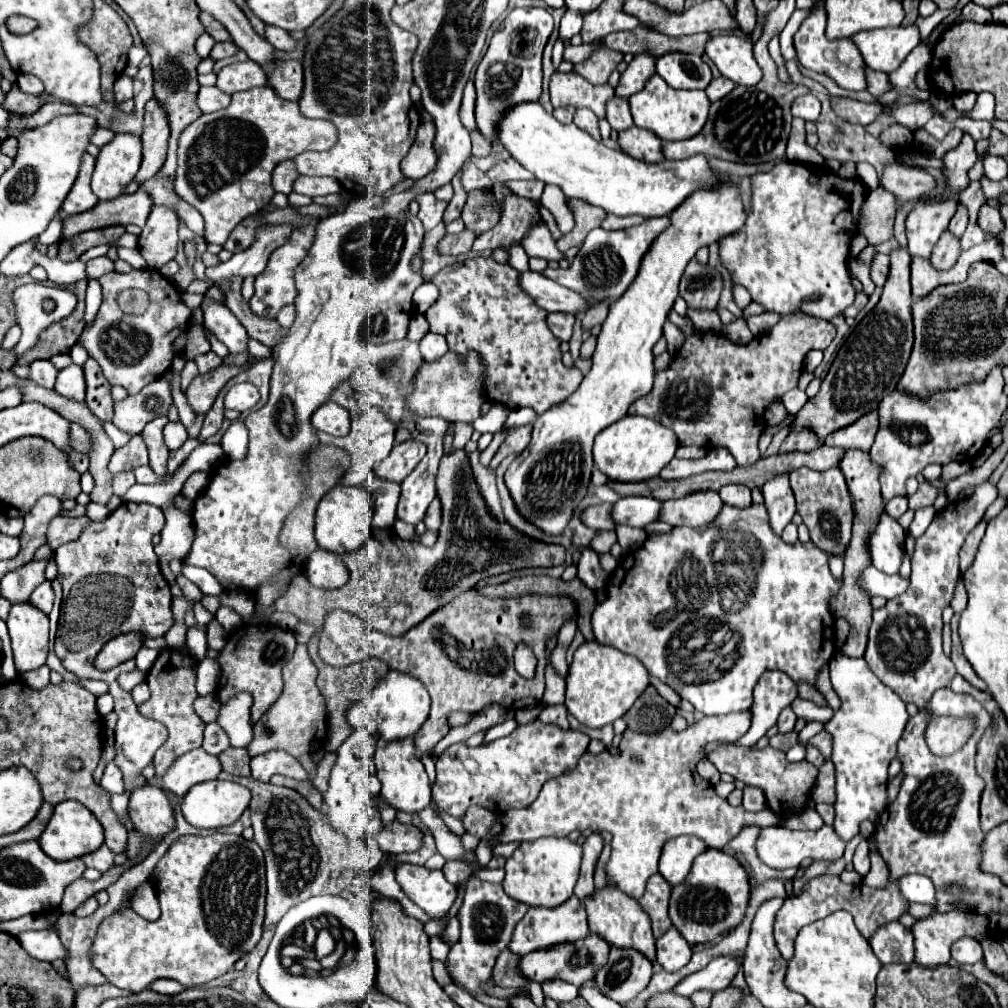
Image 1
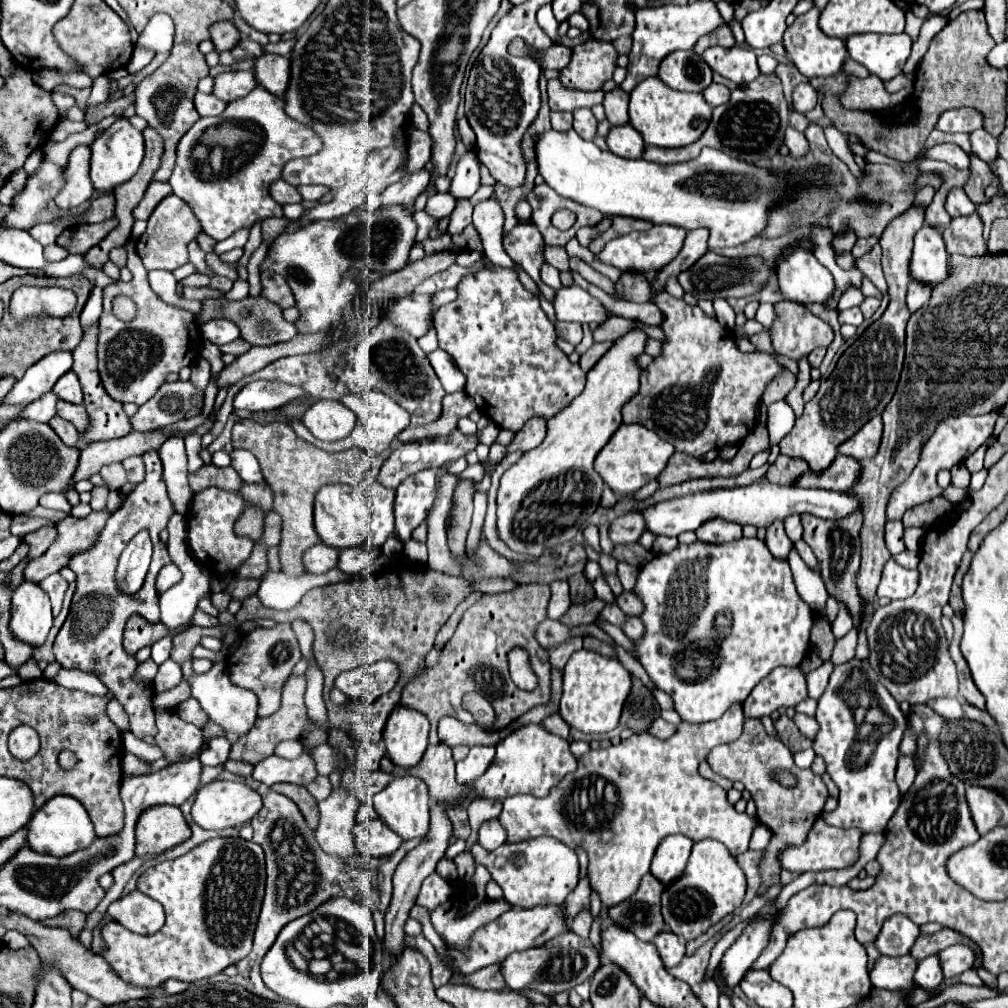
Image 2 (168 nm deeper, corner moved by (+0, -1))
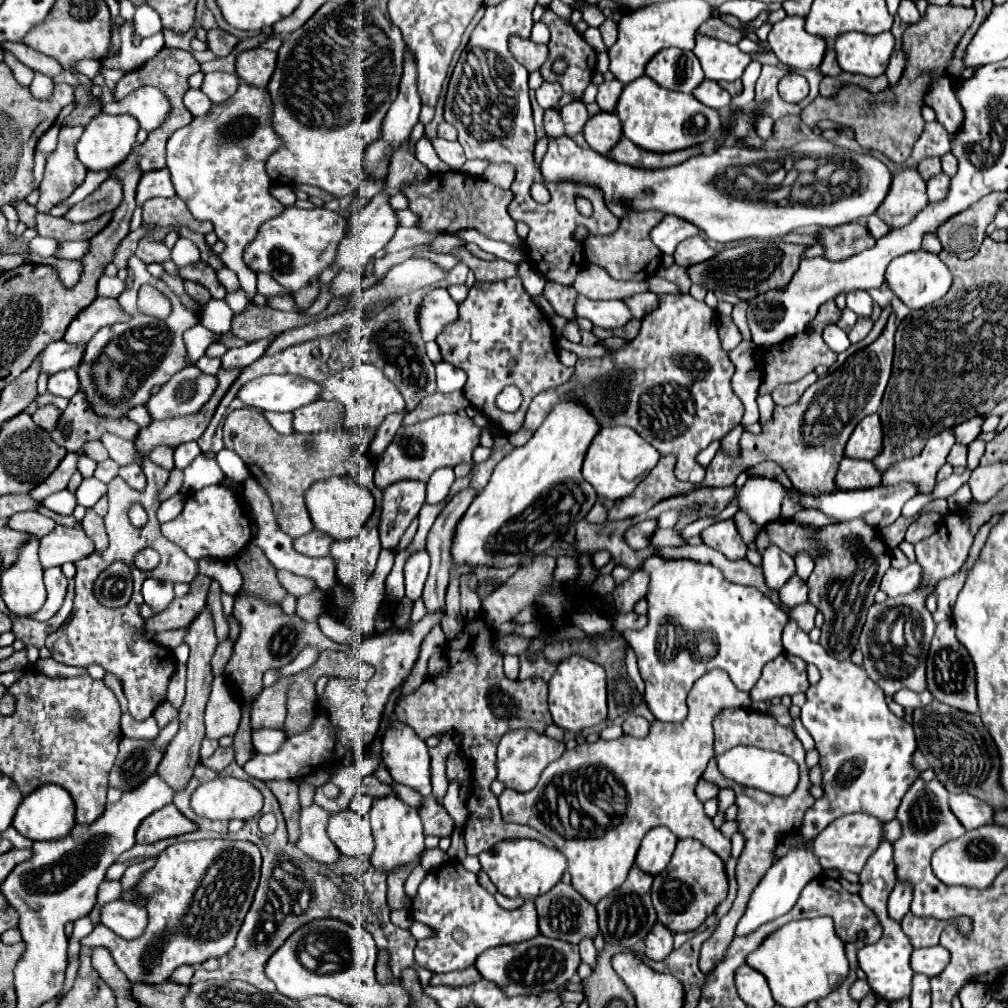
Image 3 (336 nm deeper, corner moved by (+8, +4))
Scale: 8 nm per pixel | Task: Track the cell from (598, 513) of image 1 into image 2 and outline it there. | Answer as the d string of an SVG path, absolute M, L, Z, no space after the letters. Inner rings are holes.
M634 511L634 513L618 517L616 523L612 523L610 539L614 543L636 543L644 531L646 531L646 521L642 513Z

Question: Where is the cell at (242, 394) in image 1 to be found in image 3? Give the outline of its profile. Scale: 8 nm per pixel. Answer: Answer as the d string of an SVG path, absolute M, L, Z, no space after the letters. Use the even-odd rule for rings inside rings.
M268 374L246 382L236 398L262 412L294 412L296 408L318 400L320 390L322 388L316 382L294 374Z

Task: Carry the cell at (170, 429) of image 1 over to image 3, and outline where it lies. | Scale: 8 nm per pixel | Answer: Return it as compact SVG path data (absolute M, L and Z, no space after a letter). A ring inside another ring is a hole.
M156 446L152 452L150 452L150 460L158 466L162 466L164 470L172 470L174 468L174 458L172 458L174 450L170 446Z

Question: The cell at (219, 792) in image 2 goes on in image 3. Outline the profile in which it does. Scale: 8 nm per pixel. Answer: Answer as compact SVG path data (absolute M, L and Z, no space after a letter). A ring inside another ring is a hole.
M214 778L194 790L192 810L208 820L248 820L262 810L262 794L246 780Z

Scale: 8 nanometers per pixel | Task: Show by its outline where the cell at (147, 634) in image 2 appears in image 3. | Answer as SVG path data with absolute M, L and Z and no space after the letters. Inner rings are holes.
M198 574L190 584L190 592L184 598L174 598L164 612L156 614L154 618L148 618L144 630L148 634L158 634L164 630L188 628L190 622L194 622L194 618L198 618L198 614L202 614L206 606L210 582L212 580L206 574Z

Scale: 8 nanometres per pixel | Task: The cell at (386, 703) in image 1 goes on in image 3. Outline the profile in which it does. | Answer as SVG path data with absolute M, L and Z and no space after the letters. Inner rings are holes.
M392 720L382 738L382 762L390 770L394 782L416 788L422 796L430 796L430 754L422 738L400 720Z

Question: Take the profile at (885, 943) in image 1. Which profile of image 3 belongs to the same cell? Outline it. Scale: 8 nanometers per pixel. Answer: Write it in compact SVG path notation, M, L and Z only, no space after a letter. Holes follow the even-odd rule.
M898 882L888 898L888 916L896 922L902 922L902 918L910 912L910 900L912 900L912 888L908 884Z

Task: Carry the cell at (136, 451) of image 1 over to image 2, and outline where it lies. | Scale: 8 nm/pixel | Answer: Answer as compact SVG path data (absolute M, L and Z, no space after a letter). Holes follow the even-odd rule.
M128 457L122 461L126 473L128 473L128 483L142 483L144 481L144 463L142 463L142 457Z

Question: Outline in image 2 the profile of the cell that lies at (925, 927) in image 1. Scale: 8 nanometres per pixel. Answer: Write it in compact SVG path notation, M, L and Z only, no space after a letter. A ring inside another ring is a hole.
M936 955L926 957L924 961L918 963L914 981L916 981L916 987L920 987L928 993L934 993L940 987L942 975L940 975L940 963L936 963Z

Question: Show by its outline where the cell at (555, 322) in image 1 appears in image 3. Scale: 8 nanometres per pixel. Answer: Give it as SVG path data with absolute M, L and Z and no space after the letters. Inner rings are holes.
M568 320L568 322L566 322L566 326L564 326L564 330L562 330L562 336L564 336L566 340L570 340L570 342L580 342L580 328L578 328L576 320Z

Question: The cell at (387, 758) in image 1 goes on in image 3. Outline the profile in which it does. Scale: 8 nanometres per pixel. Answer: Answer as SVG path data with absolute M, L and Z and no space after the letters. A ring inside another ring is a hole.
M396 794L376 798L370 808L370 824L374 832L374 852L370 854L370 860L376 868L382 868L384 872L390 872L392 868L412 862L422 850L424 850L424 828L420 822L418 810L404 804Z

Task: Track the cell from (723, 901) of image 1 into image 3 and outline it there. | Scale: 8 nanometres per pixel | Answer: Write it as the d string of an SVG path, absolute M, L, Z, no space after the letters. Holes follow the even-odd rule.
M678 840L674 856L664 872L654 876L652 884L652 902L658 914L658 920L670 932L690 932L696 930L714 908L728 894L728 876L724 862L712 854L712 850L700 846L696 840Z

